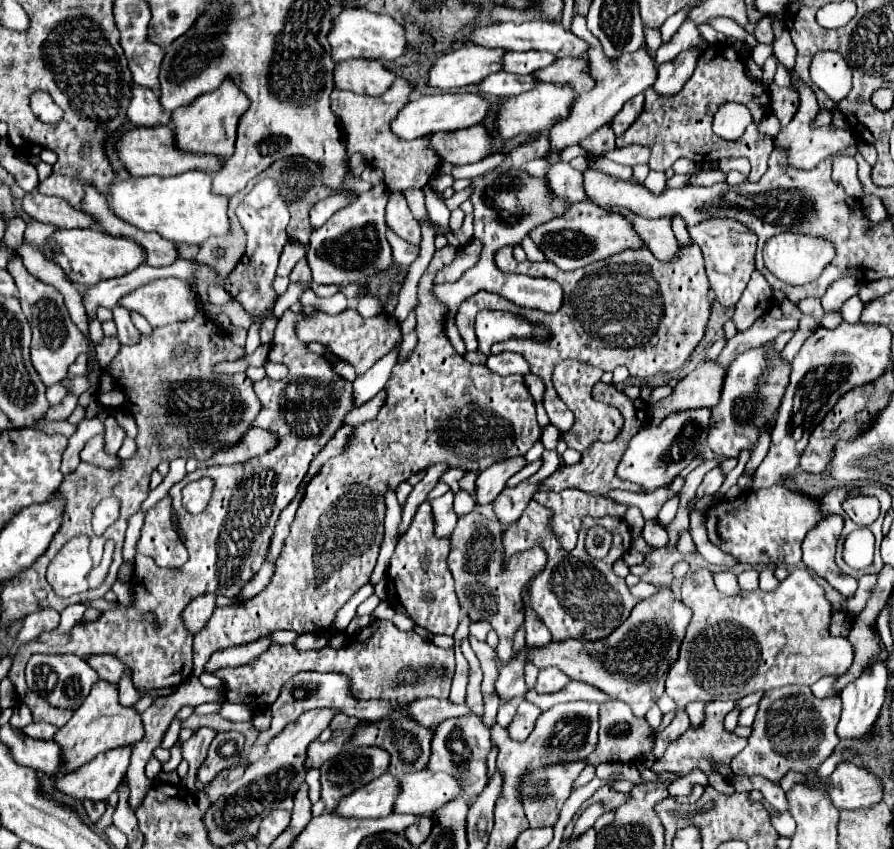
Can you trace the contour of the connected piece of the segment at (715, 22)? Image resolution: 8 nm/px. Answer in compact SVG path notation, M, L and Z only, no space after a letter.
M718 17L718 19L712 19L710 21L710 25L716 29L716 31L720 31L720 33L724 33L726 37L734 37L734 39L740 39L742 43L748 43L750 47L754 47L756 45L756 39L750 35L750 33L746 33L742 27L738 27L732 19L724 19L724 17Z

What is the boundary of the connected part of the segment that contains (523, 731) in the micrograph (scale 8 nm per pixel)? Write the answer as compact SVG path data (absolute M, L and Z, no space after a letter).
M522 701L522 703L518 705L518 711L516 711L510 727L508 727L510 737L516 739L516 741L524 741L524 739L532 733L534 723L536 723L536 719L538 719L540 713L542 713L542 711L540 711L536 705L532 705L532 703L528 703L528 701Z

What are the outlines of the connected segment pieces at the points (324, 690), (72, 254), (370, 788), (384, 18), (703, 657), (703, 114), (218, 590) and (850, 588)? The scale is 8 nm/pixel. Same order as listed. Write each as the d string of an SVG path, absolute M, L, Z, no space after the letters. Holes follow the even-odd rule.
M304 671L298 673L296 677L292 677L292 681L288 681L282 691L280 697L272 703L272 725L268 729L268 737L278 735L290 721L296 721L296 717L300 717L300 713L308 711L308 709L338 709L346 715L356 715L358 719L368 719L368 721L380 721L384 717L391 717L394 708L391 703L381 699L372 699L363 701L352 697L352 693L348 693L350 689L350 681L348 677L344 677L342 673L316 673L316 671Z
M92 227L56 231L42 247L42 255L48 261L54 261L56 265L60 265L66 279L70 279L72 283L86 285L86 287L96 285L104 279L122 277L122 275L134 271L144 261L144 251L138 243L134 243L130 239L110 237L110 235L102 233L100 229L92 229ZM56 247L58 247L58 251L54 251Z
M390 773L370 781L368 785L356 789L348 797L340 799L340 805L332 813L338 817L356 817L356 819L378 819L392 813L394 799L398 797L400 787L398 779Z
M362 7L356 9L344 9L332 23L332 29L328 33L328 43L332 47L332 59L344 61L352 57L364 57L364 59L376 59L376 61L392 61L400 57L406 51L404 41L404 27L398 25L388 15L370 13Z
M698 569L690 573L682 583L682 603L692 609L692 619L686 629L686 637L680 647L678 661L670 667L666 679L666 693L674 697L678 709L684 709L692 701L716 701L716 699L734 699L742 697L744 683L750 683L750 693L768 691L774 687L786 685L812 685L826 675L842 675L854 657L850 641L838 637L834 639L828 633L832 605L824 597L824 589L816 583L814 575L808 569L794 569L788 579L780 583L774 591L774 597L766 597L764 591L752 591L742 595L742 599L728 599L714 587L712 571Z
M712 45L704 49L698 57L698 65L694 75L684 85L684 89L676 97L660 97L654 89L644 91L644 113L636 119L636 123L620 137L616 137L616 147L638 143L652 151L650 167L654 171L666 171L680 157L686 157L698 165L706 161L716 161L720 157L746 157L752 163L752 181L758 181L768 169L768 157L772 151L772 143L758 143L758 121L763 114L770 112L770 92L765 84L748 79L742 57L734 47ZM728 101L738 101L746 105L754 117L754 122L748 125L744 135L736 141L722 141L712 131L712 119L720 105Z
M286 311L276 327L270 361L288 367L288 375L280 381L264 377L254 383L254 391L262 403L262 409L252 421L252 427L266 429L276 435L276 445L258 457L256 461L244 461L222 467L208 467L204 471L188 473L182 481L172 485L170 495L184 535L184 545L190 553L188 563L182 569L158 567L153 559L136 555L132 591L132 605L116 607L100 615L96 621L80 621L70 631L70 641L56 647L58 653L74 653L84 659L100 653L120 657L130 669L134 669L134 685L142 691L176 687L192 675L192 645L194 633L184 627L182 611L186 605L202 593L214 593L234 599L242 585L262 567L274 523L280 511L292 501L300 481L304 479L310 461L322 451L326 441L342 425L342 419L352 411L352 383L344 381L332 371L332 365L308 351L294 333L296 321L304 315ZM200 475L214 481L212 499L204 513L192 515L182 505L182 491L186 483L200 479ZM150 611L158 619L158 627L146 621L144 613ZM86 631L90 633L90 653L86 653Z
M840 515L824 517L804 539L802 543L802 561L816 575L824 577L834 589L840 591L842 597L848 597L856 591L856 579L842 573L842 569L834 561L836 543L842 533L844 519Z

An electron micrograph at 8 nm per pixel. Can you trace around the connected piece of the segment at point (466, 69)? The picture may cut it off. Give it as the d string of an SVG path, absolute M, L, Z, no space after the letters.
M464 45L456 51L450 51L442 57L438 57L430 69L428 69L428 85L434 89L458 89L458 87L466 87L466 85L474 85L478 81L482 81L484 77L488 77L490 73L500 71L500 59L502 59L504 51L502 49L486 49L486 47L478 47L478 45Z

